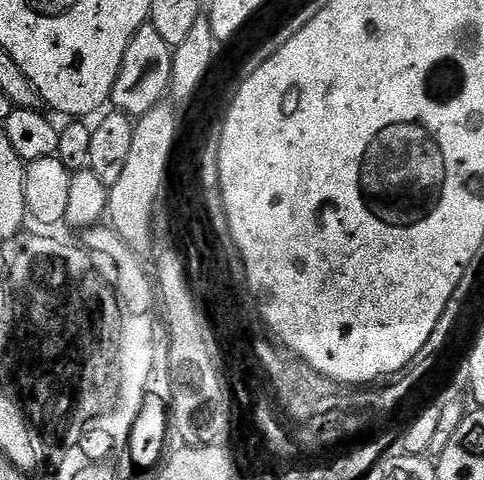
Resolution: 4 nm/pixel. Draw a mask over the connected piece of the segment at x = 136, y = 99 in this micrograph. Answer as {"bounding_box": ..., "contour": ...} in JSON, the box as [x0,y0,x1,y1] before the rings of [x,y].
{"bounding_box":[110,24,174,120],"contour":[[[149,24],[141,26],[124,51],[124,60],[116,76],[116,84],[112,84],[110,102],[113,109],[117,113],[128,114],[131,119],[137,120],[145,116],[152,107],[159,105],[165,99],[162,97],[171,89],[173,59],[174,51],[161,38],[160,32],[156,32],[156,28]]]}

